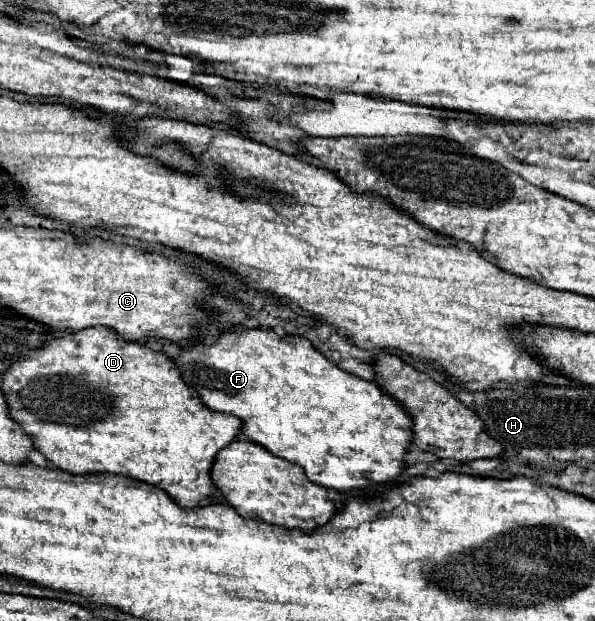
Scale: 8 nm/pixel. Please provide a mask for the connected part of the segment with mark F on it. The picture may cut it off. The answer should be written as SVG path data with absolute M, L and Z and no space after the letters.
M230 327L224 329L218 335L218 341L214 345L192 345L192 347L184 347L180 357L172 357L174 365L178 367L182 379L186 385L190 385L198 395L200 401L210 409L210 411L222 411L222 413L230 413L234 417L238 417L242 421L242 433L262 445L264 449L268 449L272 455L278 455L290 463L296 463L304 469L306 477L322 487L332 487L336 491L350 491L350 489L358 489L358 487L368 487L368 485L378 485L378 483L388 483L392 479L396 479L400 475L400 471L404 469L402 457L406 453L406 447L410 445L410 435L412 435L412 423L410 417L406 415L406 411L402 411L400 403L388 399L378 385L374 385L372 381L364 381L358 379L346 371L342 371L340 367L332 365L320 351L316 351L312 347L312 343L304 337L294 337L294 335L284 335L282 339L268 329L240 329L240 327Z

